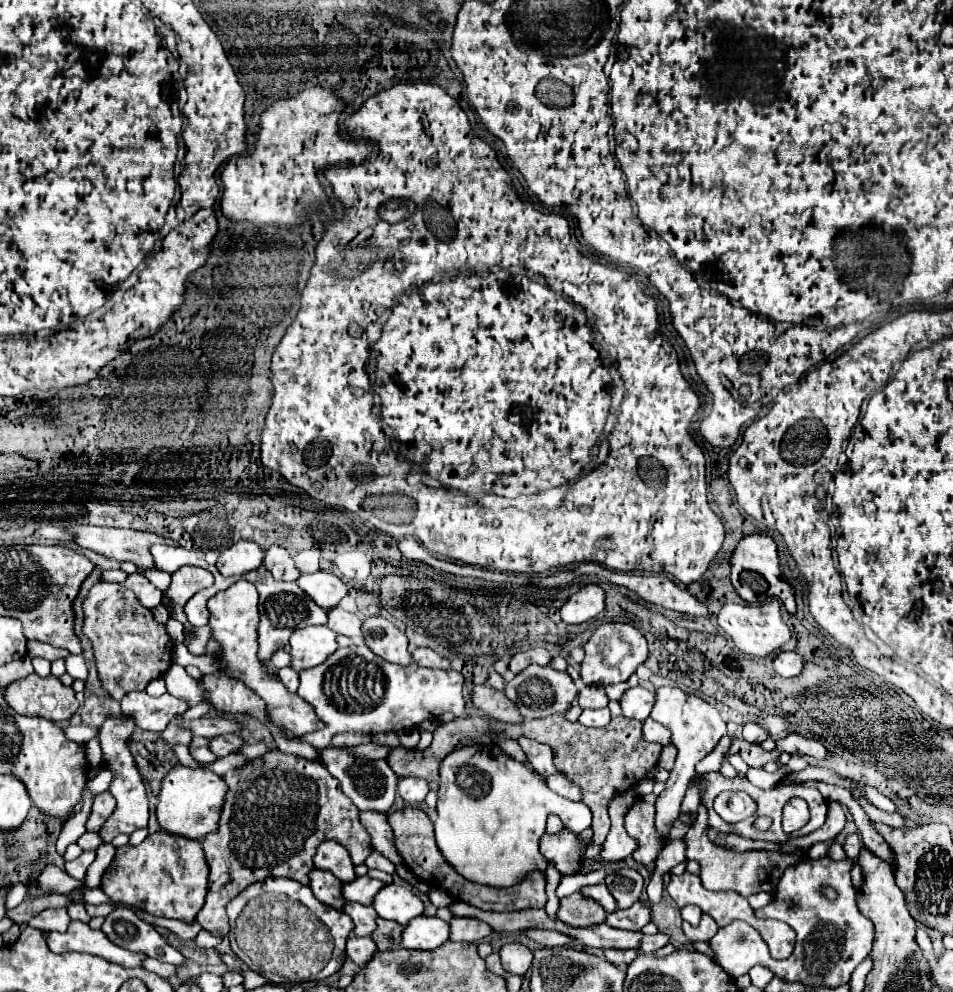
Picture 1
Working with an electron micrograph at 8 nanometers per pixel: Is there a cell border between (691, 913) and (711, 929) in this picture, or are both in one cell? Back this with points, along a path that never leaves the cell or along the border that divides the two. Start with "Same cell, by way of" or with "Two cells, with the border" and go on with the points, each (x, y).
Two cells, with the border (684, 920), (691, 923), (691, 925), (697, 926), (700, 923), (700, 918), (701, 915), (703, 915), (703, 913)

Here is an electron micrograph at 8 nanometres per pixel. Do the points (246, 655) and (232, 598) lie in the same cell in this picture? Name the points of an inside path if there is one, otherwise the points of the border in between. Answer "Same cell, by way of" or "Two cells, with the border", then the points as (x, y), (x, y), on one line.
Same cell, by way of (247, 643)

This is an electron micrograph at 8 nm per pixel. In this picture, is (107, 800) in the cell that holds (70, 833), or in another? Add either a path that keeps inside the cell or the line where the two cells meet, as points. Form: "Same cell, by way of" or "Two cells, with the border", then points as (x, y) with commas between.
Two cells, with the border (86, 831), (85, 823), (86, 820), (89, 818), (92, 800), (94, 796)

